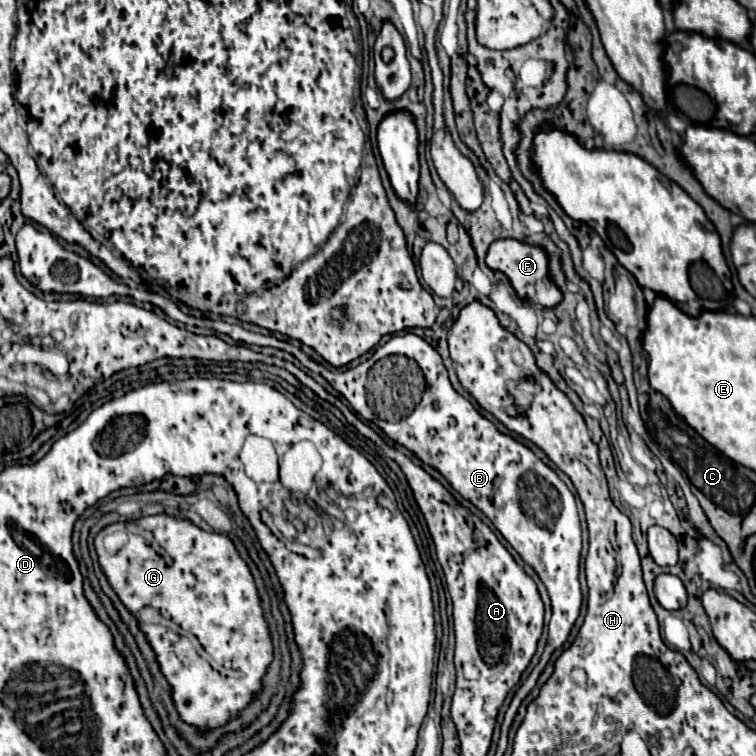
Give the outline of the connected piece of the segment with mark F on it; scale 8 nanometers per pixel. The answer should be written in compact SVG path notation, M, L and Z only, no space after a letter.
M496 239L490 245L488 255L486 255L488 267L496 269L496 271L502 271L510 279L512 287L516 289L516 293L520 297L530 299L532 303L540 303L542 307L556 307L562 301L562 291L556 287L556 283L550 277L548 261L550 261L548 251L544 251L538 245L522 243L518 239Z

